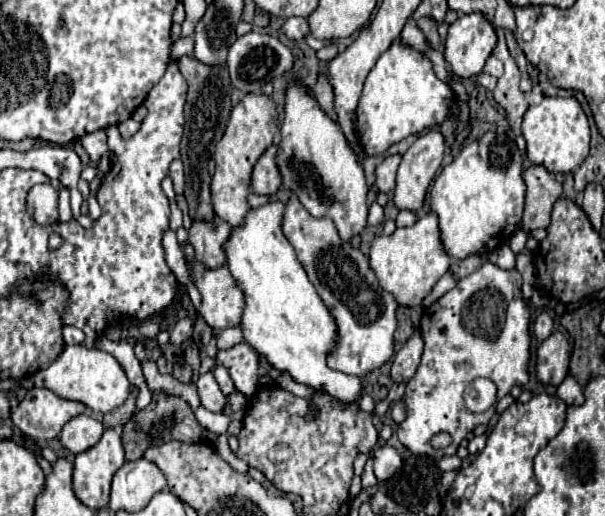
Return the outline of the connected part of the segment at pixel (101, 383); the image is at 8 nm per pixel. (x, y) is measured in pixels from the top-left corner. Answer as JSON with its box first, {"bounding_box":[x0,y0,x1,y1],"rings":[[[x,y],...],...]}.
{"bounding_box":[33,345,129,413],"rings":[[[67,345],[59,359],[47,369],[41,369],[33,375],[37,387],[47,387],[63,399],[81,401],[95,413],[109,413],[125,403],[129,397],[129,381],[123,367],[105,351],[87,349],[85,345]]]}

